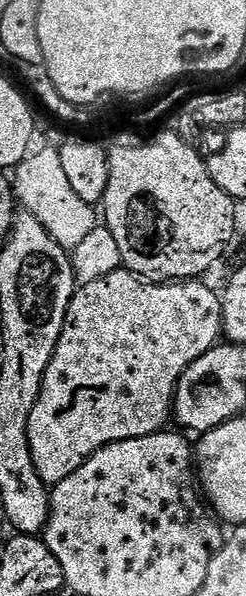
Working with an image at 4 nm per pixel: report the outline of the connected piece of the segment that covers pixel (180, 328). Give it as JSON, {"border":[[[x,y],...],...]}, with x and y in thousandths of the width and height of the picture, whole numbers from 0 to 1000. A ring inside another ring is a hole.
{"border":[[[488,450],[419,463],[415,468],[333,478],[297,493],[289,510],[272,517],[272,537],[256,544],[256,557],[240,564],[224,597],[207,604],[207,611],[191,611],[159,671],[118,693],[118,762],[134,767],[134,777],[167,804],[203,817],[232,815],[256,805],[272,805],[272,799],[289,799],[289,792],[337,785],[354,770],[423,748],[659,727],[683,716],[671,713],[703,701],[703,666],[720,663],[720,646],[744,624],[764,614],[793,611],[793,604],[809,604],[809,597],[825,597],[846,587],[862,587],[870,581],[886,579],[902,567],[898,493],[833,482],[817,470],[614,473],[557,465],[516,451]]]}

